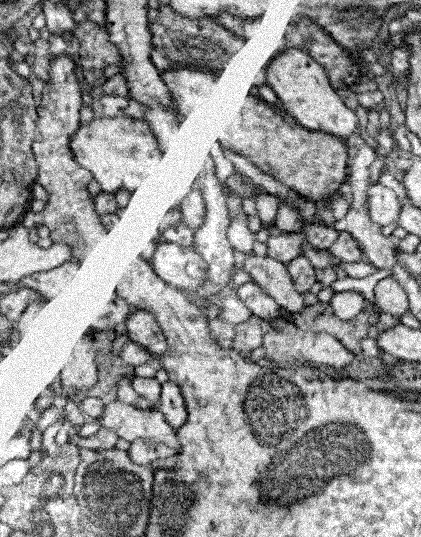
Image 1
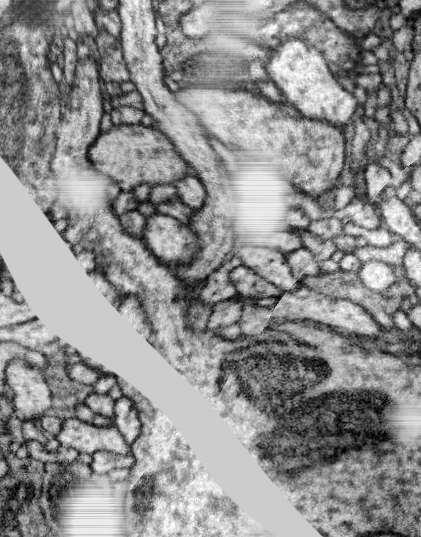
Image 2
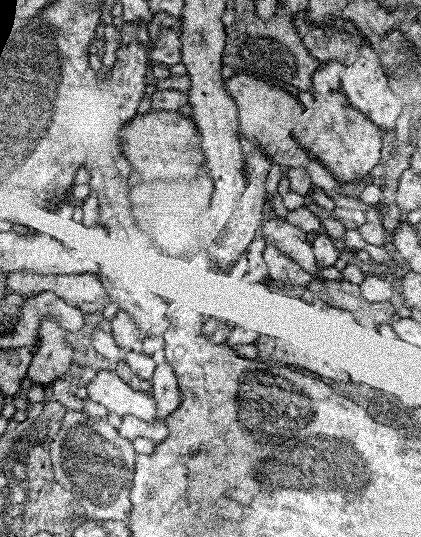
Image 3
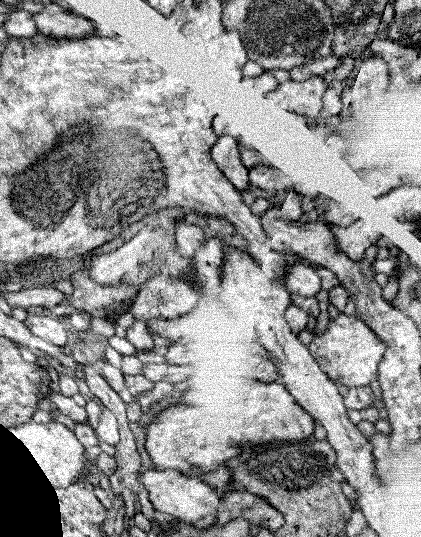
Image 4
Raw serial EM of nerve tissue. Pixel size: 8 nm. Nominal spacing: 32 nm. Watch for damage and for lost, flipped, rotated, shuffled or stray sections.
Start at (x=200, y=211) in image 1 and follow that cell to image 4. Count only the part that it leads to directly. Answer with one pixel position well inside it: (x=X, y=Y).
(x=296, y=317)

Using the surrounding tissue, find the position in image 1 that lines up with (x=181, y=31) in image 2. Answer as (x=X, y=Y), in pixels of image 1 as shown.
(x=176, y=7)

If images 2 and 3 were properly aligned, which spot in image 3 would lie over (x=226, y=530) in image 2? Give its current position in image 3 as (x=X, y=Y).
(x=238, y=520)

